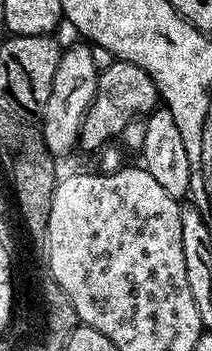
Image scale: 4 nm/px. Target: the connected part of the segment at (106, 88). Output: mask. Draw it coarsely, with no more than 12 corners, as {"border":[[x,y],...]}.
{"border":[[134,62],[99,69],[79,151],[99,153],[160,103]]}

